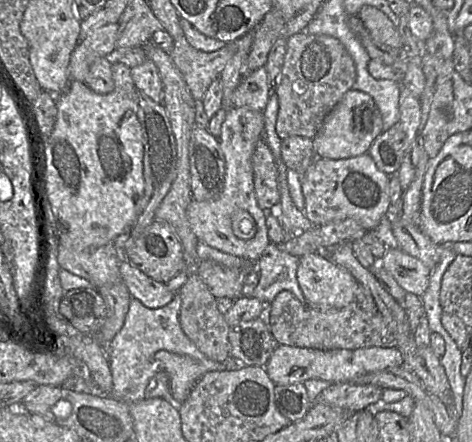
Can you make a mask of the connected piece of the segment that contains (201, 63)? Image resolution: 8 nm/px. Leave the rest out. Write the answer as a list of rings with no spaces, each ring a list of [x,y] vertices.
[[[184,36],[173,38],[173,44],[167,49],[174,64],[181,72],[195,100],[202,100],[209,86],[215,82],[235,52],[235,44],[228,43],[218,51],[203,52],[189,45]]]

